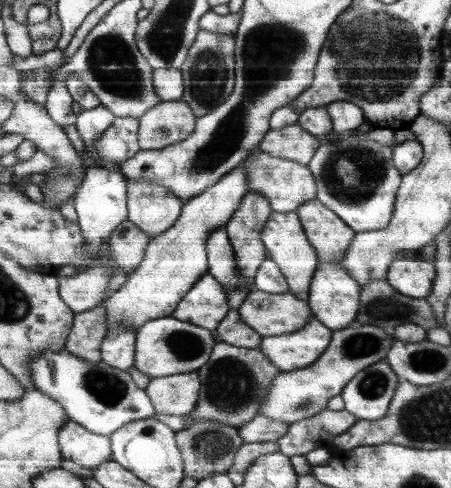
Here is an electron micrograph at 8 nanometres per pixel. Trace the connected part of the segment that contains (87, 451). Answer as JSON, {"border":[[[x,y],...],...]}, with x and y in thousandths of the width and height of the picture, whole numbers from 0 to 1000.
{"border":[[[155,859],[133,877],[129,904],[142,941],[200,963],[215,961],[222,949],[237,949],[248,939],[242,893],[200,885],[186,871]]]}

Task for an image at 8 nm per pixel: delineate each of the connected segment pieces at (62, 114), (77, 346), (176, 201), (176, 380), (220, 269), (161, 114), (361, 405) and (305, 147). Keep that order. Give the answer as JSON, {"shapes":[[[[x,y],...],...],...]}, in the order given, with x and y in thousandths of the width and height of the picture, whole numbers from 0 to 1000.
{"shapes":[[[[122,164],[104,193],[100,223],[126,256],[144,262],[144,258],[164,256],[173,242],[160,223],[164,207],[166,203],[151,189],[144,168]]],[[[224,621],[191,639],[169,641],[164,668],[149,689],[144,715],[200,746],[226,738],[226,705],[237,689],[235,631]]],[[[284,367],[282,379],[282,449],[306,461],[319,475],[328,477],[328,488],[346,488],[361,482],[399,443],[408,410],[384,400],[364,379],[339,375],[324,367]]],[[[439,758],[417,764],[364,770],[337,777],[324,803],[346,846],[421,848],[421,840],[441,824],[439,799],[448,799],[448,781]]],[[[501,465],[479,467],[459,496],[459,535],[466,537],[466,561],[506,590],[545,590],[545,572],[523,555],[521,512],[506,486]]],[[[404,203],[344,213],[308,244],[313,307],[355,307],[401,293],[439,250],[421,215]]],[[[856,738],[807,754],[761,797],[763,838],[789,850],[803,865],[847,859],[865,840],[869,816],[887,779]]],[[[659,250],[621,266],[599,266],[572,299],[572,307],[603,320],[683,336],[698,320],[710,291]]]]}

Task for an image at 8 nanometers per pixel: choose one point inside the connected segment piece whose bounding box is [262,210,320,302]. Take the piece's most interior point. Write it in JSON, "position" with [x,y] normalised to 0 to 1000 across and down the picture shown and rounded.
{"position":[634,492]}

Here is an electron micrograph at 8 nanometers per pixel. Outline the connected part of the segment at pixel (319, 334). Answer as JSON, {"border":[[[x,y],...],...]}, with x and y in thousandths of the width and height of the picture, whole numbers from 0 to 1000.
{"border":[[[698,650],[683,656],[683,668],[670,668],[661,676],[645,682],[612,689],[583,689],[574,719],[588,725],[625,760],[654,760],[656,756],[687,752],[718,719],[732,709],[741,678],[714,664]]]}

